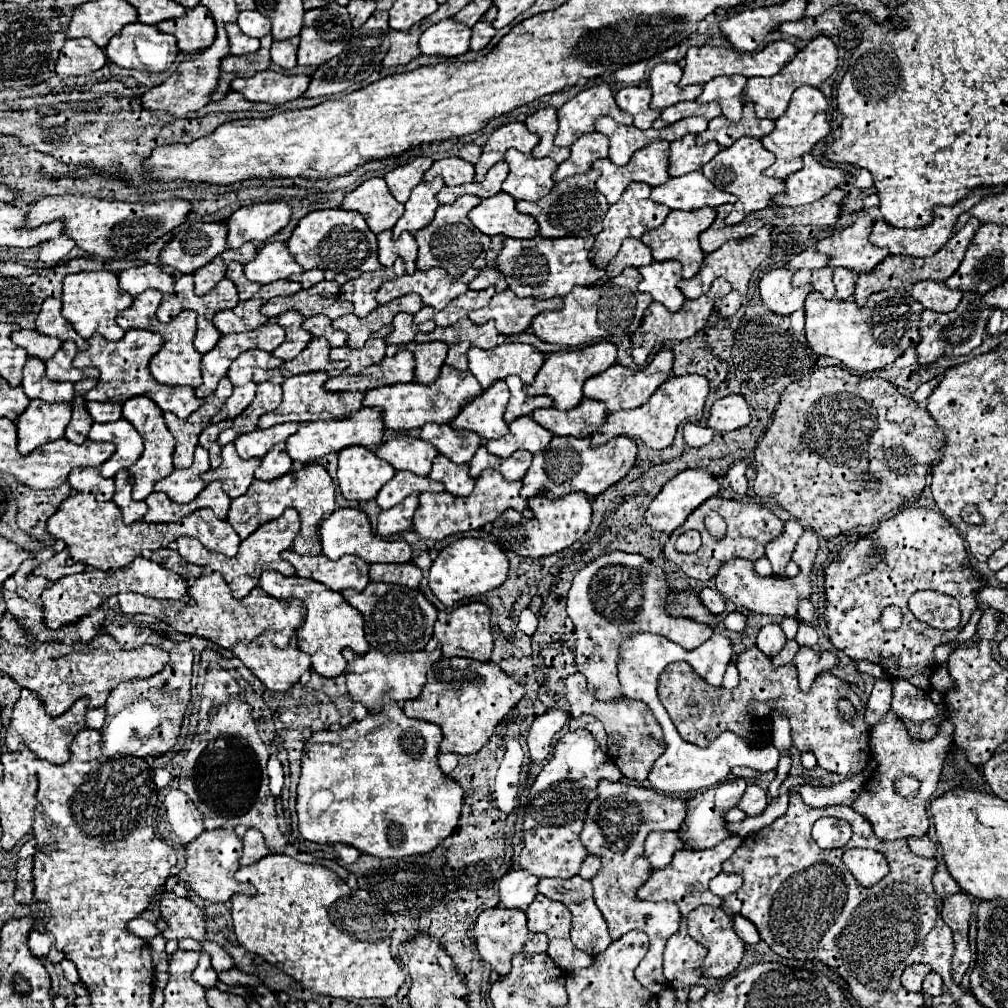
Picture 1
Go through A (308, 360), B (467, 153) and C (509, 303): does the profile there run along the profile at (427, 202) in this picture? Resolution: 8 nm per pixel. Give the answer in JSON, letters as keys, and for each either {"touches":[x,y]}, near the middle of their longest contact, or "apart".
{"A":"apart","B":"apart","C":"apart"}

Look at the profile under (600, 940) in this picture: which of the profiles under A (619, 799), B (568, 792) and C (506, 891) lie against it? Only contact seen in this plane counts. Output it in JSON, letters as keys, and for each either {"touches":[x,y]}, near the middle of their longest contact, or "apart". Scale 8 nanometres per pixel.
{"A":{"touches":[600,911]},"B":{"touches":[558,877]},"C":{"touches":[537,886]}}

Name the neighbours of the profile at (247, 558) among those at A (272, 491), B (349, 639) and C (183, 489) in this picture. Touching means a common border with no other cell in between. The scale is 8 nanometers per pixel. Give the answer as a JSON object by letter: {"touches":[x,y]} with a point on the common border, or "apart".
{"A":{"touches":[276,518]},"B":{"touches":[274,570]},"C":"apart"}

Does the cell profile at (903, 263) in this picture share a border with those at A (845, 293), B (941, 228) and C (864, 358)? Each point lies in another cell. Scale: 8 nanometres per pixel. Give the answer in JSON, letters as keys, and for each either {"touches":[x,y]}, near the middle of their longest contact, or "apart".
{"A":{"touches":[854,287]},"B":{"touches":[925,256]},"C":{"touches":[878,292]}}

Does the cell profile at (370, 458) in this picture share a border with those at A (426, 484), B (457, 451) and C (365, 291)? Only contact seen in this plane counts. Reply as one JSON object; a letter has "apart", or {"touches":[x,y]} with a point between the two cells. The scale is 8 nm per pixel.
{"A":{"touches":[384,484]},"B":"apart","C":"apart"}

